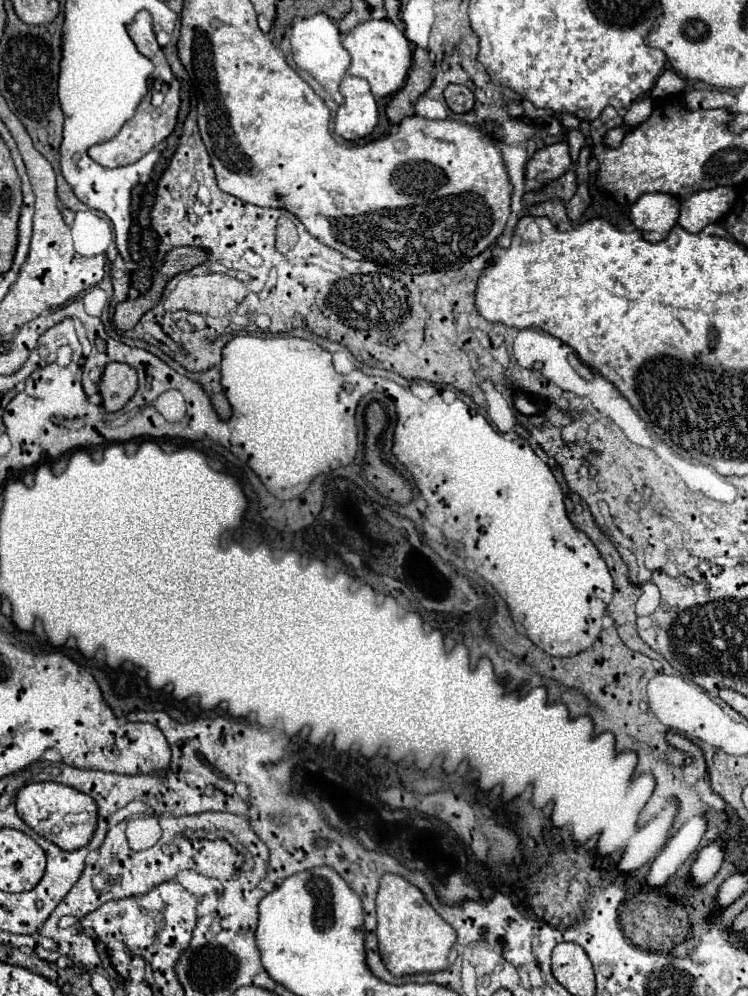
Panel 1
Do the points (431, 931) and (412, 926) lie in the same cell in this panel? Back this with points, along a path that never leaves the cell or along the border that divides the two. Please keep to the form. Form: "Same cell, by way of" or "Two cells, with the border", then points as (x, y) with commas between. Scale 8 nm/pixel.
Same cell, by way of (422, 936)

